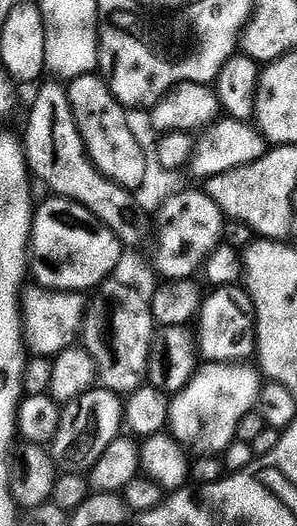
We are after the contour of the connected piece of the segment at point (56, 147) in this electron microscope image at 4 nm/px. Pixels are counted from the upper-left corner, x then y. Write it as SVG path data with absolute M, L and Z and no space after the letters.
M52 81L56 83L39 84L40 92L36 95L36 100L32 103L32 112L28 115L28 128L22 134L22 146L24 149L24 158L27 162L29 172L33 176L36 175L49 187L53 196L61 199L69 199L78 205L82 205L90 213L94 213L94 217L98 217L98 221L106 224L113 222L112 217L114 211L112 209L112 199L120 199L120 204L117 205L117 211L124 215L128 208L132 209L134 205L133 196L124 187L110 181L101 171L93 165L88 159L88 151L84 147L82 137L78 133L78 125L72 116L70 109L70 101L66 97L66 87L63 82Z

